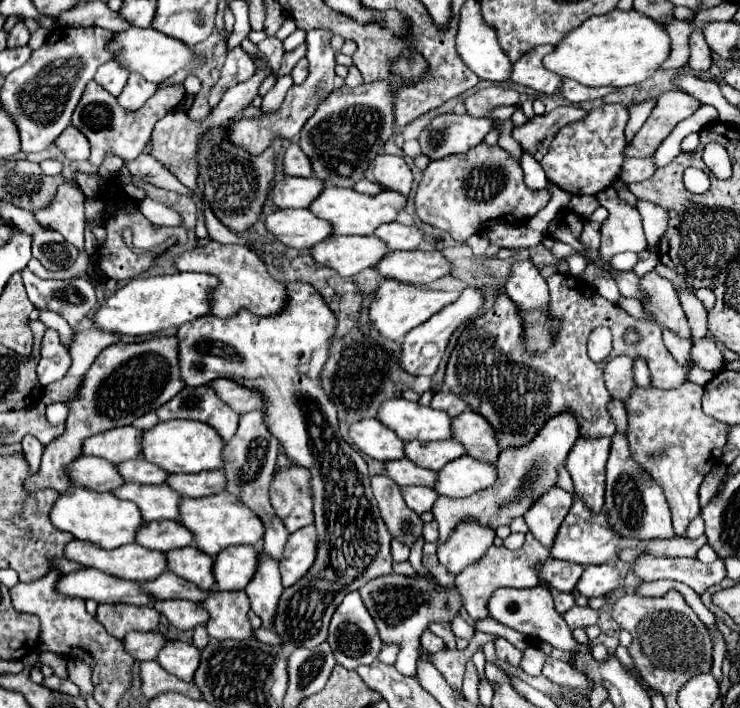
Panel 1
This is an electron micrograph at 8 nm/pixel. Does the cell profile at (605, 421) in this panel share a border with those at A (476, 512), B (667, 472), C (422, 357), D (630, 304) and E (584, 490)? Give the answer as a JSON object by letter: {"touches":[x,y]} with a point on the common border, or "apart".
{"A":{"touches":[542,426]},"B":{"touches":[672,388]},"C":{"touches":[472,318]},"D":{"touches":[634,317]},"E":{"touches":[595,438]}}

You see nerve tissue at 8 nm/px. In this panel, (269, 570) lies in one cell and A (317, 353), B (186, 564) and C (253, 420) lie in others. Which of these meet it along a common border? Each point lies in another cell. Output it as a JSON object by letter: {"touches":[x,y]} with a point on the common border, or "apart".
{"A":{"touches":[276,608]},"B":"apart","C":{"touches":[269,556]}}

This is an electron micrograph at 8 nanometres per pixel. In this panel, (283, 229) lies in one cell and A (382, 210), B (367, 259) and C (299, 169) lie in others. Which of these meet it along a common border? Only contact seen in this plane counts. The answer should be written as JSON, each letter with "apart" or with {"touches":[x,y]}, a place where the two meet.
{"A":{"touches":[322,219]},"B":{"touches":[321,241]},"C":"apart"}

